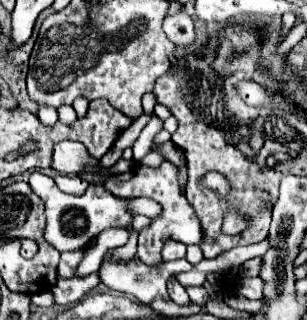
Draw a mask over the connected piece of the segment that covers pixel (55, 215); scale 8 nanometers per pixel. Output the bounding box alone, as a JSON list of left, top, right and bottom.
[29,172,131,252]

